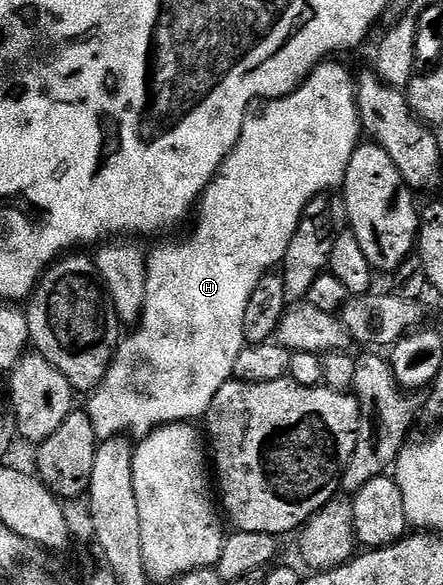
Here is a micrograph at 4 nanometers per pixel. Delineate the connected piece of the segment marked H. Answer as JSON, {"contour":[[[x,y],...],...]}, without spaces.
{"contour":[[[327,59],[317,65],[310,76],[286,97],[275,97],[267,100],[262,113],[255,112],[247,116],[244,127],[240,131],[240,139],[236,147],[226,157],[226,162],[218,169],[218,173],[210,180],[206,190],[202,192],[201,198],[196,206],[196,216],[193,218],[194,230],[187,235],[183,241],[166,241],[153,250],[149,250],[146,259],[146,298],[142,308],[142,319],[136,328],[121,338],[118,349],[114,352],[112,363],[100,383],[100,387],[89,394],[88,412],[92,419],[92,427],[96,427],[96,435],[99,439],[114,439],[119,435],[129,435],[134,439],[147,437],[149,433],[161,427],[161,425],[177,425],[179,423],[194,423],[205,418],[212,399],[216,399],[216,391],[224,387],[226,381],[234,376],[237,356],[247,344],[244,335],[244,311],[248,311],[248,299],[252,299],[252,291],[264,279],[267,273],[277,270],[282,264],[284,255],[288,251],[288,243],[292,243],[292,235],[296,235],[296,227],[304,215],[304,207],[317,195],[317,193],[329,193],[337,190],[345,182],[346,168],[352,159],[352,155],[358,150],[358,146],[364,137],[362,120],[358,114],[358,100],[356,81],[350,73],[341,65],[341,60]]]}

